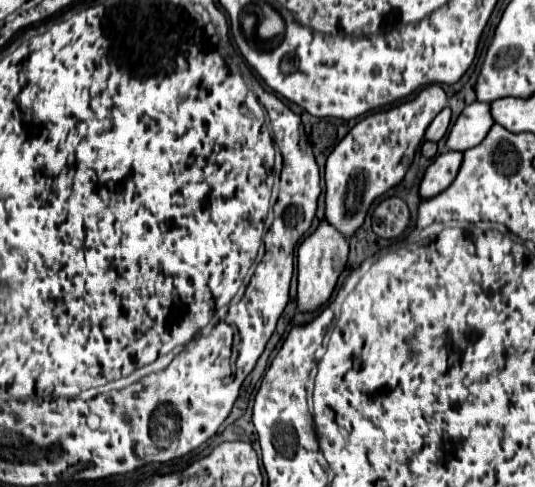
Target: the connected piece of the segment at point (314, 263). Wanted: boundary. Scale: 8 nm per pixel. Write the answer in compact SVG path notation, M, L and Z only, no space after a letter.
M321 220L317 230L311 236L307 236L301 242L299 250L297 250L297 274L299 274L297 276L297 280L299 280L297 298L299 298L299 310L313 312L313 310L317 310L321 304L325 304L331 298L333 288L337 284L337 278L341 274L341 270L337 270L333 266L335 252L339 252L341 258L345 260L347 254L349 254L349 240L335 226L331 226L327 220Z

